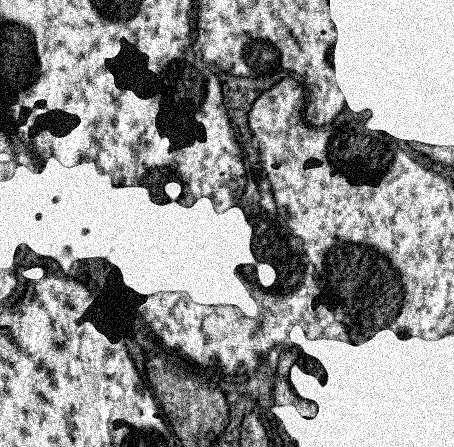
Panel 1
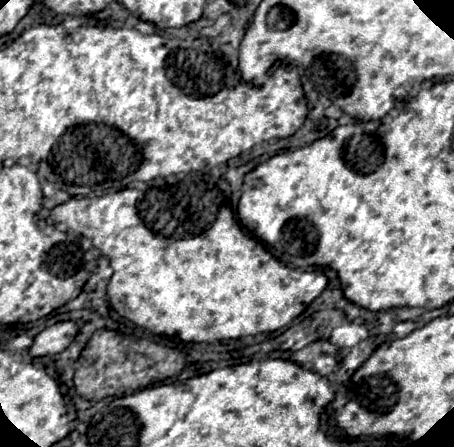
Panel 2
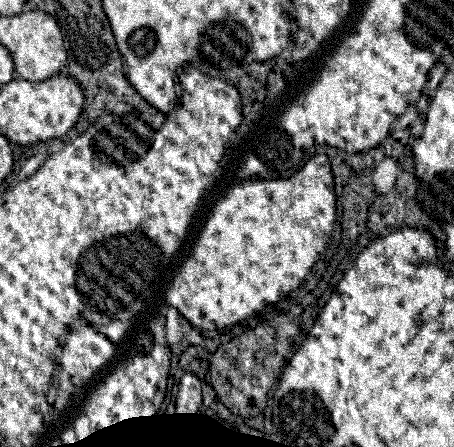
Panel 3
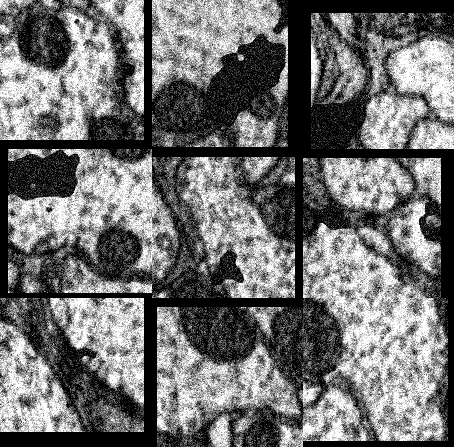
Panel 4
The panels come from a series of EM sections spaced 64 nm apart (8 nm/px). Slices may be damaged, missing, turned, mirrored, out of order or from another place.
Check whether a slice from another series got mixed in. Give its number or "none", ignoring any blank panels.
none

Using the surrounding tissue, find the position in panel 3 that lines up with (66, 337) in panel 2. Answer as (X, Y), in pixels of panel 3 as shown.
(195, 386)

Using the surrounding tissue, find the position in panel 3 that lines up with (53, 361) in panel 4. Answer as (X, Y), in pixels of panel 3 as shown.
(338, 279)

